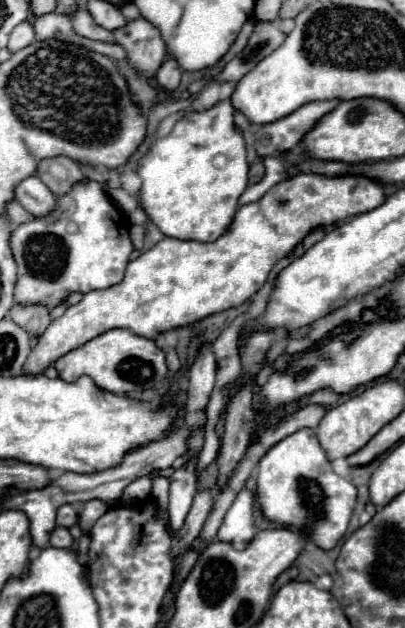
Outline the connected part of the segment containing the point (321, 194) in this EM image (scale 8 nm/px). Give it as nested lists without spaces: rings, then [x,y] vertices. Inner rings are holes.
[[[302,172],[302,174],[294,176],[292,180],[284,180],[284,182],[276,184],[258,202],[252,202],[252,204],[238,208],[232,224],[214,242],[202,244],[202,242],[182,242],[176,238],[162,238],[150,250],[142,252],[136,260],[128,262],[122,282],[118,282],[106,290],[92,290],[92,292],[84,294],[84,298],[78,304],[70,306],[60,318],[56,318],[50,324],[50,328],[40,336],[36,348],[28,356],[28,360],[24,364],[24,374],[42,374],[42,370],[46,366],[54,364],[54,360],[58,360],[58,356],[62,356],[62,352],[70,352],[70,348],[78,348],[78,344],[86,344],[86,340],[92,340],[94,336],[98,336],[106,330],[112,330],[112,328],[126,328],[138,336],[156,340],[156,336],[160,336],[168,330],[188,326],[188,324],[194,324],[210,314],[240,306],[264,286],[272,266],[280,258],[284,258],[288,252],[292,252],[296,248],[296,244],[310,230],[314,230],[318,226],[334,224],[338,220],[344,220],[346,216],[368,212],[370,208],[376,208],[378,204],[382,204],[382,200],[384,200],[382,186],[374,184],[374,180],[366,180],[366,176],[328,178],[328,176],[318,176],[312,172],[308,172],[308,174]]]

